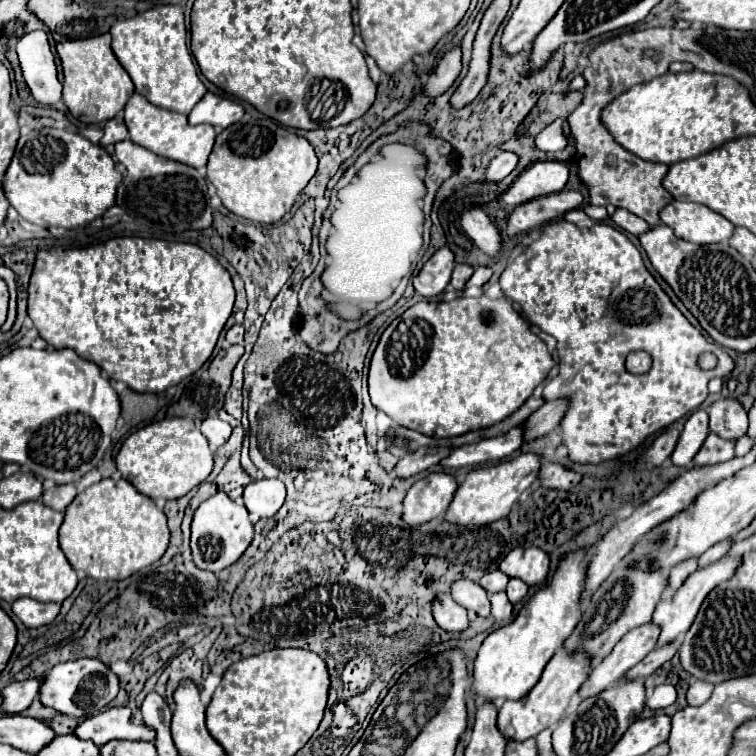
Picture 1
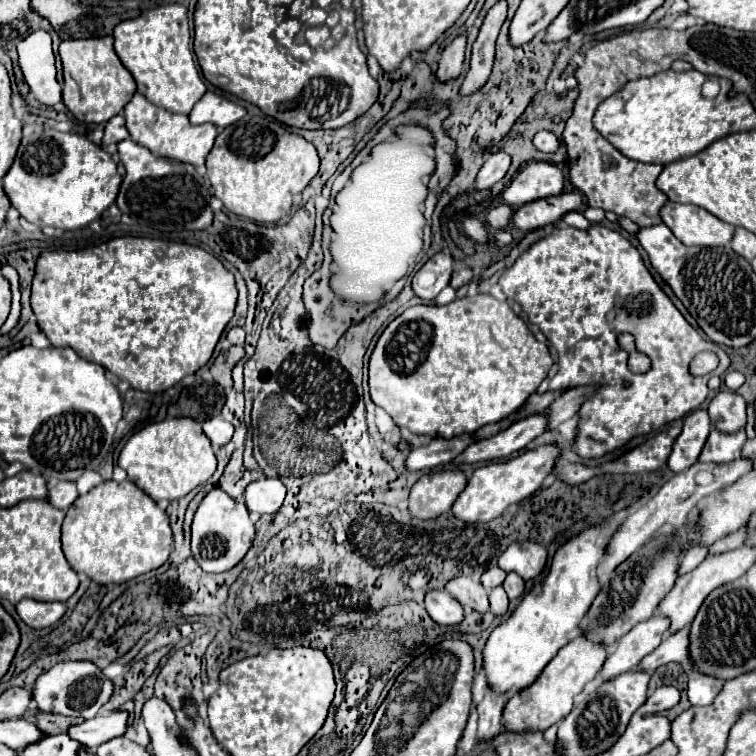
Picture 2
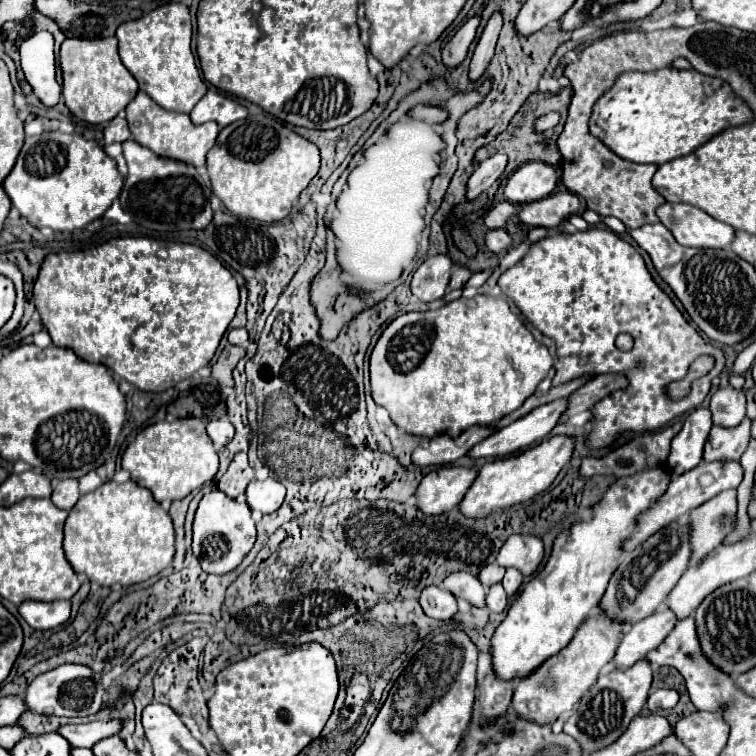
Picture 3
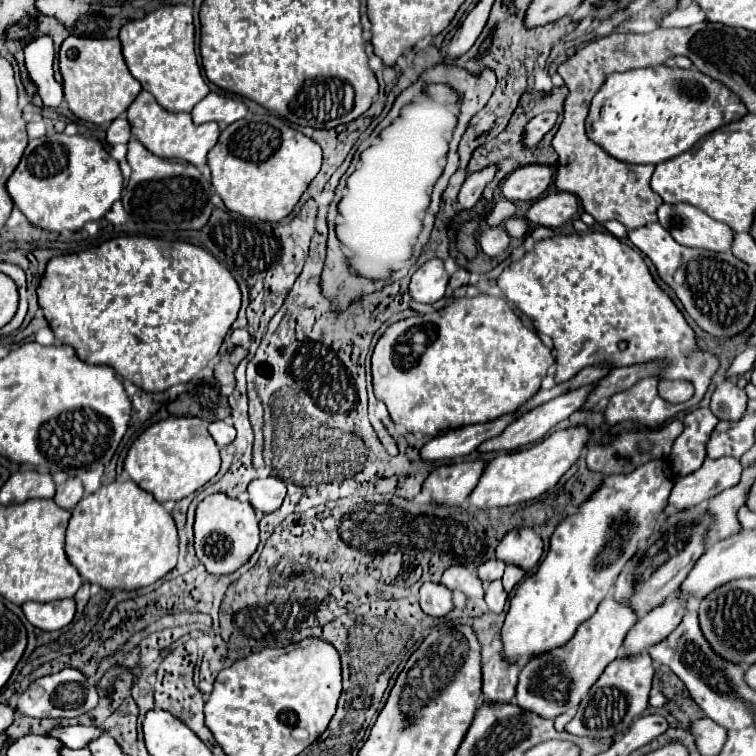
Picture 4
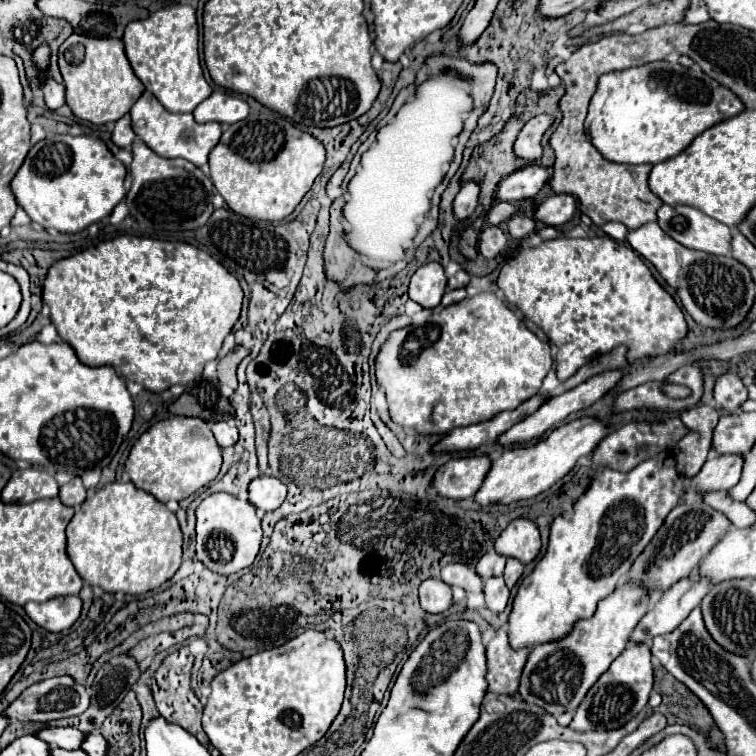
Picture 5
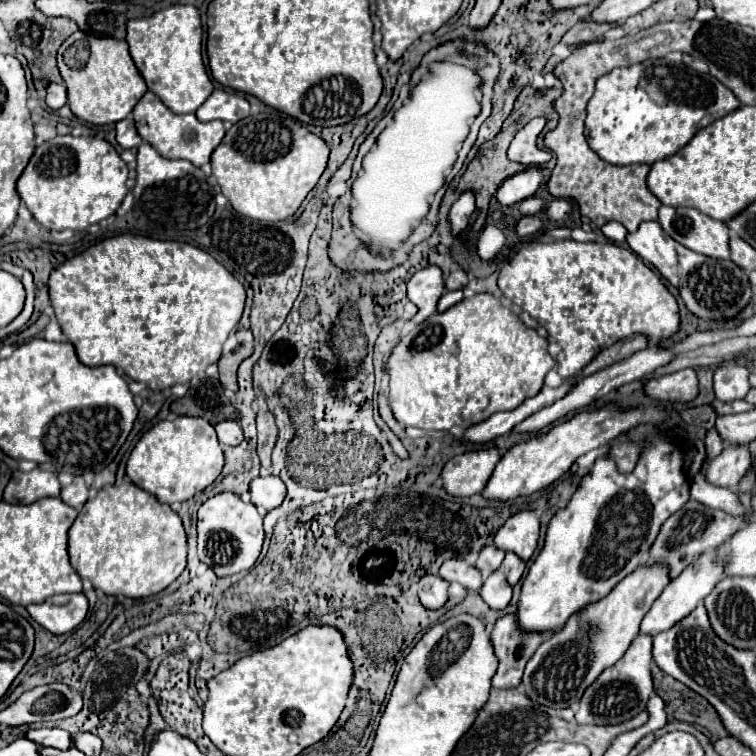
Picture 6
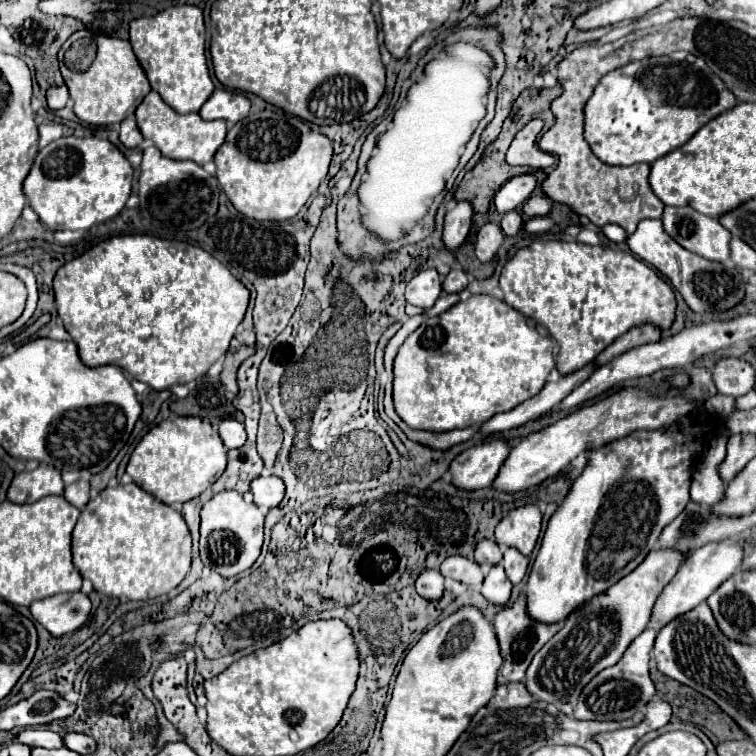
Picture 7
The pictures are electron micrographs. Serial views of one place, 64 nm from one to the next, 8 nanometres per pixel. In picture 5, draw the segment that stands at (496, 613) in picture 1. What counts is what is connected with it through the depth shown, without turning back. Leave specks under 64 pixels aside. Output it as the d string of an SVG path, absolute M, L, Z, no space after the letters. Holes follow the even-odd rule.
M502 576L488 578L484 582L484 594L486 594L486 606L494 612L502 612L508 604L508 598L510 598L510 590L504 584Z

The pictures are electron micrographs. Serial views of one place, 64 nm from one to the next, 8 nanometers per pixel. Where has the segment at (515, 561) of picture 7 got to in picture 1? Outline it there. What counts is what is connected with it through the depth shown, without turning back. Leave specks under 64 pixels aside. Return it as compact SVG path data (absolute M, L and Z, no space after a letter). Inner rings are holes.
M510 578L508 588L506 588L506 594L508 594L508 600L510 600L512 604L518 604L518 602L524 600L524 596L528 594L528 584L524 584L522 580Z

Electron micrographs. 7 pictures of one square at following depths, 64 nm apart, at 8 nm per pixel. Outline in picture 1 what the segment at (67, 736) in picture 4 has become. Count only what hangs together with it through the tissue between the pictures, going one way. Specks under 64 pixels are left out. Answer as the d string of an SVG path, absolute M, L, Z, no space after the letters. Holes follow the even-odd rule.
M128 706L110 708L106 712L86 718L74 730L82 740L92 740L102 746L110 740L154 740L154 730L148 726L136 726L132 722L132 710Z

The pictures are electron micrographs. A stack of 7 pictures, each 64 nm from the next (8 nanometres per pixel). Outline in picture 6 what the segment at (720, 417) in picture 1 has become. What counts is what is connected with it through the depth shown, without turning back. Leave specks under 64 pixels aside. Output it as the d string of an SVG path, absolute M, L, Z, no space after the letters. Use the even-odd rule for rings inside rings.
M724 362L714 370L714 392L718 400L742 400L750 390L750 370L736 362Z

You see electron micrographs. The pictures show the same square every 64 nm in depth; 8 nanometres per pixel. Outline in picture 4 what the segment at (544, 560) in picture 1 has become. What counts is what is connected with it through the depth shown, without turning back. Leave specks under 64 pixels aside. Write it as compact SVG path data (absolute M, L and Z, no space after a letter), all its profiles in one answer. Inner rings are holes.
M530 526L512 528L498 544L496 558L506 564L516 564L522 570L532 570L542 556L542 538Z

